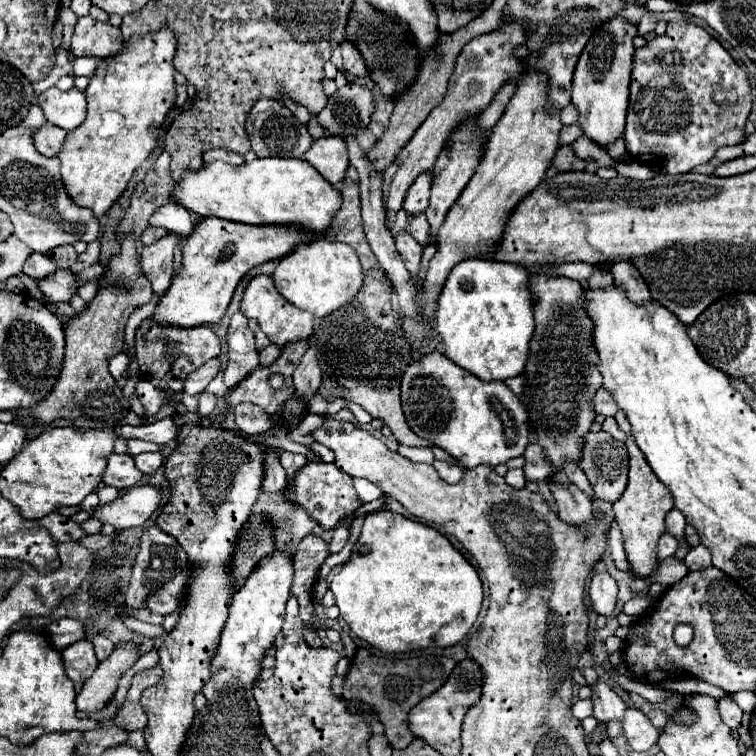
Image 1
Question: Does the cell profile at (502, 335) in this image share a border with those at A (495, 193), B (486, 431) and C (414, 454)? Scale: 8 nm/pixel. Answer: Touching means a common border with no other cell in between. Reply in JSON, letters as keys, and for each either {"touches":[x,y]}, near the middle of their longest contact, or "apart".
{"A":{"touches":[449,273]},"B":{"touches":[467,370]},"C":"apart"}

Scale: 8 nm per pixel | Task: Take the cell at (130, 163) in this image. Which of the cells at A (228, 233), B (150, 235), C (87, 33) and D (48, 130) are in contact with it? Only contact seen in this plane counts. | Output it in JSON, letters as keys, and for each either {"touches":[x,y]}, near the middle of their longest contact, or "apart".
{"A":"apart","B":"apart","C":{"touches":[115,54]},"D":{"touches":[62,145]}}

